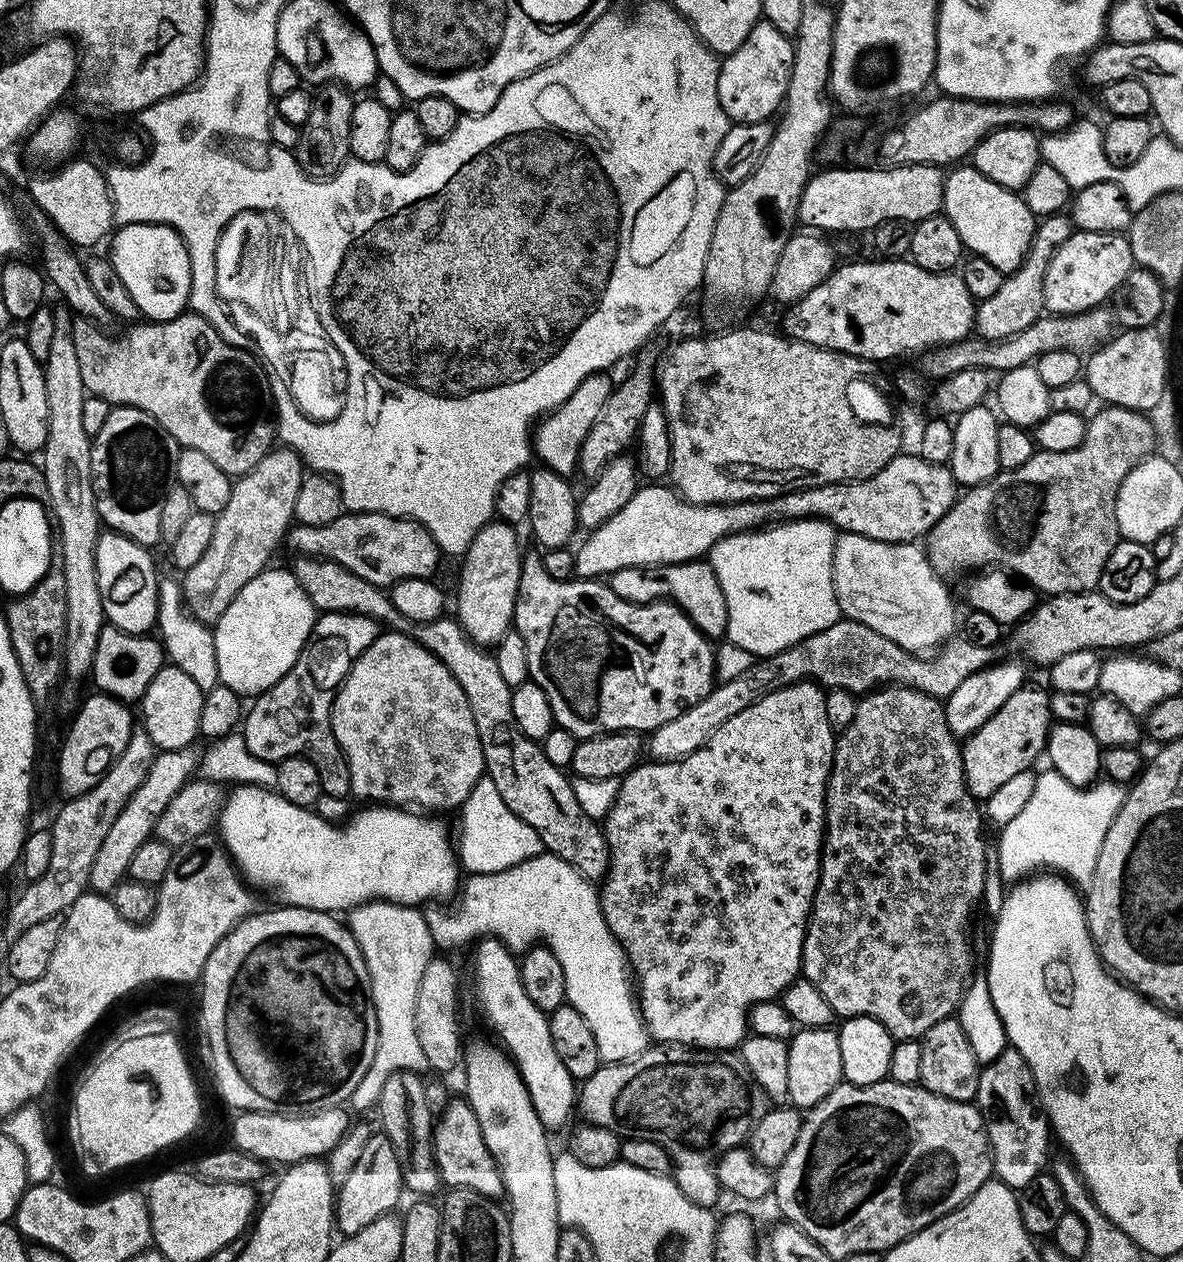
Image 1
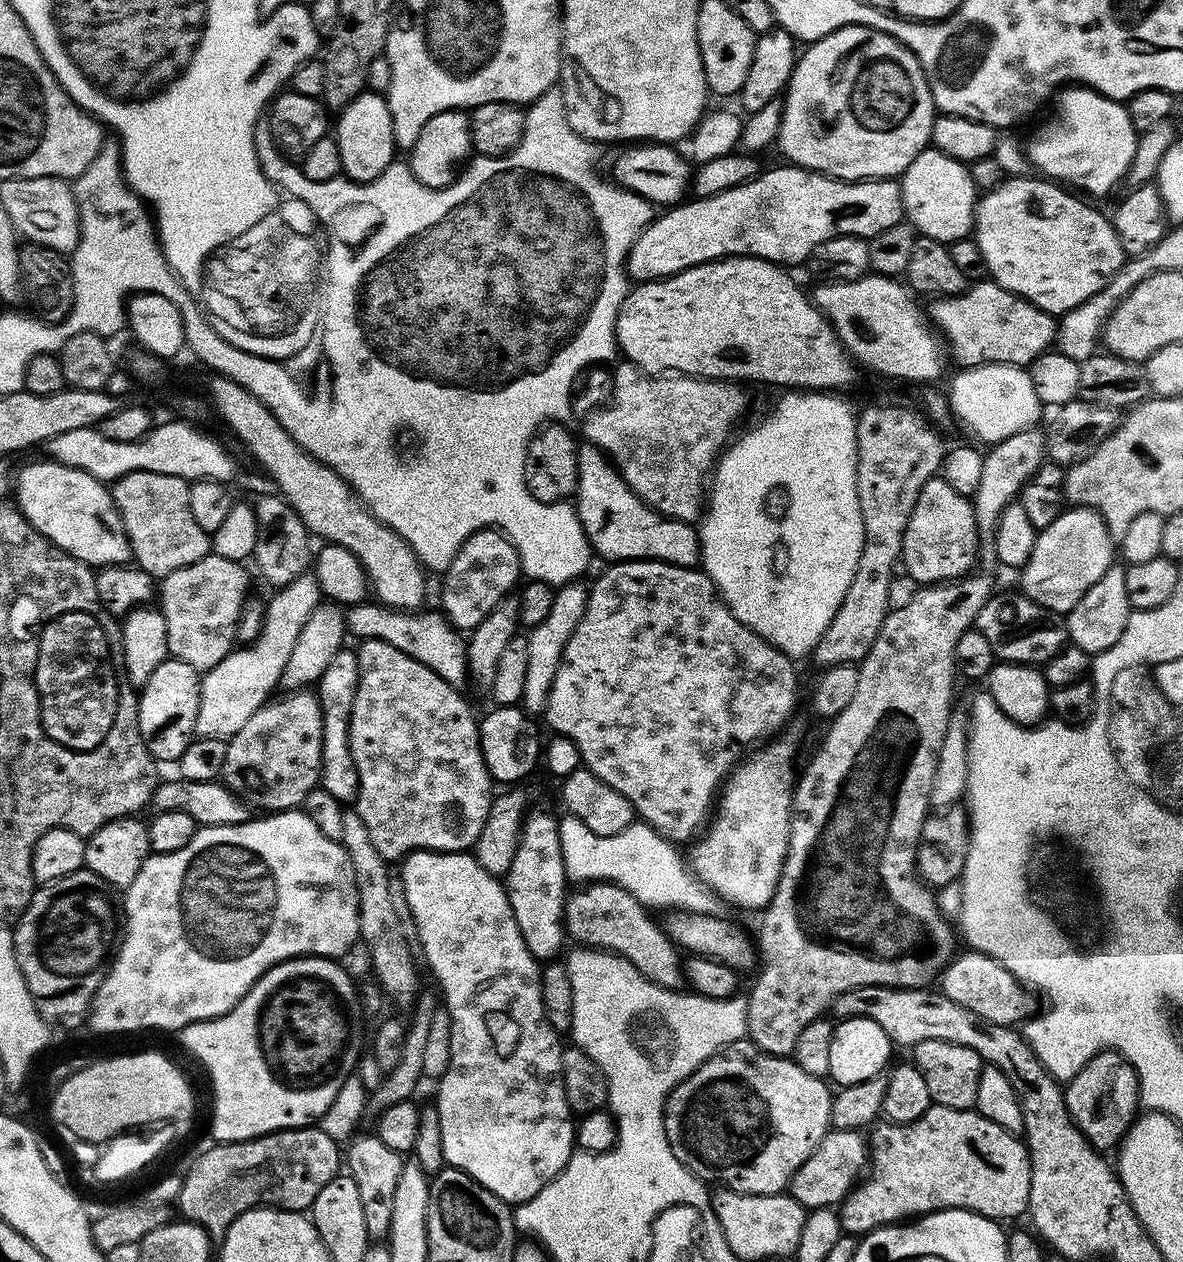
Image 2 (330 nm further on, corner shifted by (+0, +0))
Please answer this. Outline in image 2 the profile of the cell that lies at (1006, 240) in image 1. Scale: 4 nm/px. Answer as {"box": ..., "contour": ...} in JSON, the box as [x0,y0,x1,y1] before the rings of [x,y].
{"box":[898,150,978,245],"contour":[[[935,150],[922,151],[918,158],[914,158],[914,162],[910,162],[898,183],[907,223],[919,235],[949,245],[954,240],[965,239],[973,231],[978,189],[969,169],[961,161]]]}

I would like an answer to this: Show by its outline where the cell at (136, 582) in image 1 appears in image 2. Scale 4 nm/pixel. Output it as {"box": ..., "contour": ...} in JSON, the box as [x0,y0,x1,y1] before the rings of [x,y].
{"box":[14,458,132,566],"contour":[[[43,458],[28,464],[14,476],[14,500],[21,514],[32,523],[34,530],[42,533],[52,544],[59,546],[63,552],[69,552],[89,566],[106,564],[126,564],[132,560],[132,547],[122,526],[116,504],[112,500],[109,485],[102,480],[95,480],[77,468],[59,464],[57,460]]]}

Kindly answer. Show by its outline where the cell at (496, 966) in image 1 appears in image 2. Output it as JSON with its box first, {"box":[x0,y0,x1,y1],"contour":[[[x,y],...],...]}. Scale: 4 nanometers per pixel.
{"box":[398,852,574,1206],"contour":[[[412,852],[399,865],[398,883],[404,888],[406,902],[412,915],[411,927],[416,928],[416,936],[420,939],[420,948],[424,951],[424,960],[432,971],[434,979],[440,983],[443,1007],[447,1008],[452,1025],[450,1026],[450,1066],[446,1074],[440,1077],[438,1087],[440,1093],[434,1097],[438,1110],[440,1129],[442,1130],[442,1150],[445,1165],[457,1168],[474,1178],[483,1188],[490,1190],[500,1200],[510,1206],[526,1204],[542,1186],[546,1186],[566,1166],[566,1162],[574,1151],[574,1113],[566,1102],[566,1090],[562,1078],[562,1054],[564,1048],[560,1044],[561,1037],[550,1026],[542,1006],[542,990],[540,989],[541,965],[526,950],[526,942],[522,942],[522,930],[518,930],[518,922],[514,922],[514,910],[510,910],[510,898],[507,887],[497,877],[482,870],[475,855],[463,852]]]}

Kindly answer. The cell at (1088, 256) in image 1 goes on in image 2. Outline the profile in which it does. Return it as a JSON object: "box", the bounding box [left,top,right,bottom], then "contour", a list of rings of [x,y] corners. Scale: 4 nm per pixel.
{"box":[974,175,1126,314],"contour":[[[1027,175],[1015,178],[1004,178],[995,188],[985,191],[976,201],[976,218],[974,221],[974,239],[976,245],[982,250],[982,258],[988,267],[988,276],[995,283],[1003,286],[1007,292],[1012,292],[1015,296],[1021,296],[1023,300],[1029,300],[1034,306],[1038,306],[1044,312],[1053,314],[1063,314],[1072,308],[1077,308],[1086,298],[1098,294],[1110,282],[1112,275],[1118,271],[1125,262],[1126,253],[1118,234],[1114,230],[1111,219],[1107,215],[1103,216],[1096,208],[1091,208],[1087,204],[1087,199],[1079,200],[1067,187],[1053,182],[1048,178],[1036,178],[1040,180],[1030,180]]]}

